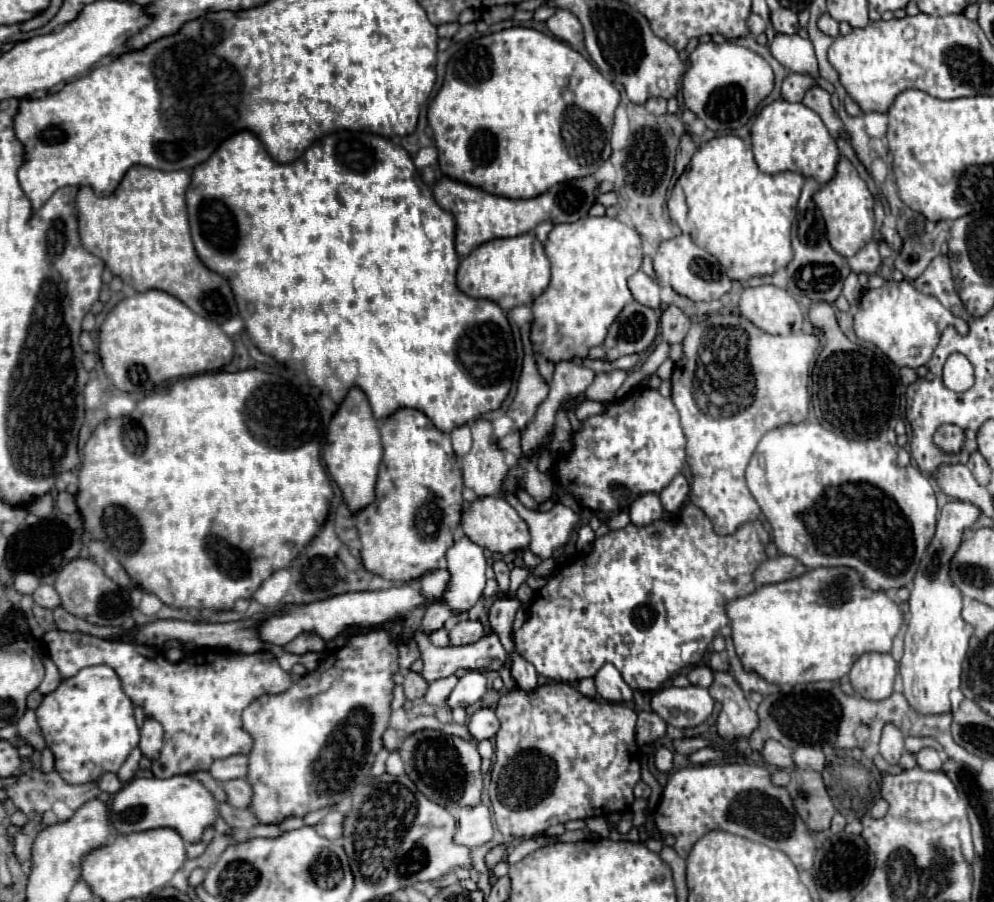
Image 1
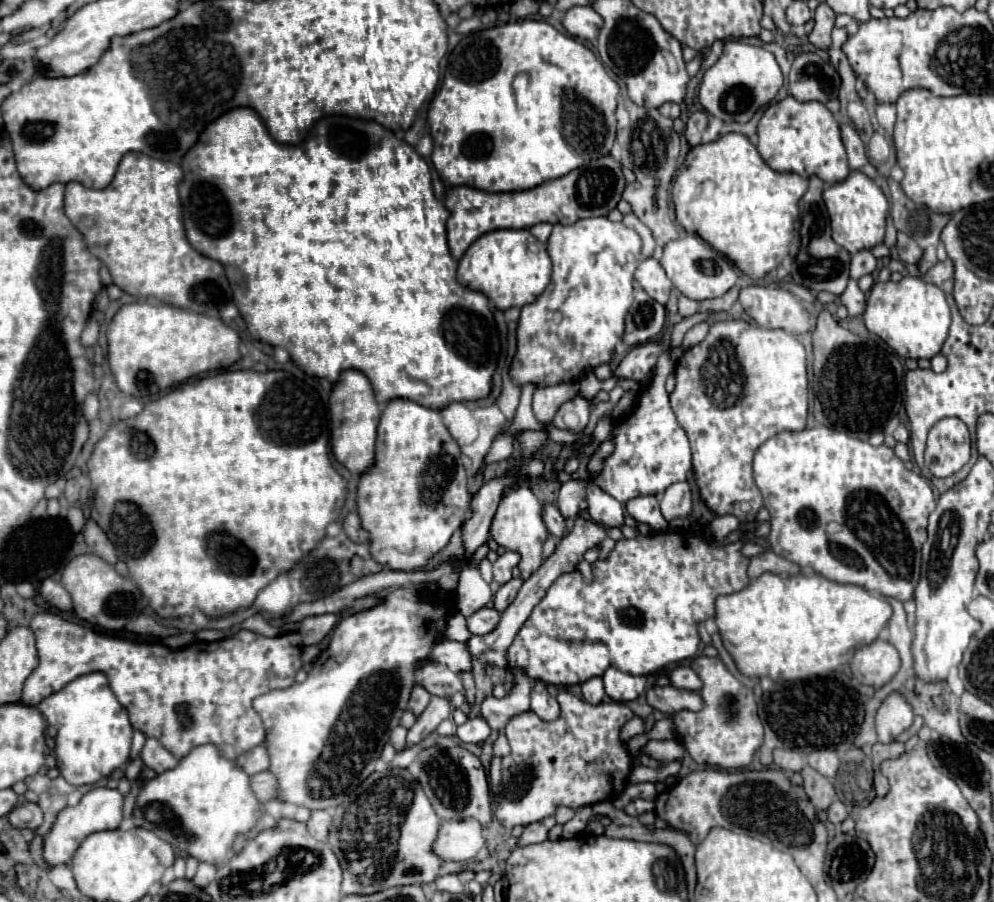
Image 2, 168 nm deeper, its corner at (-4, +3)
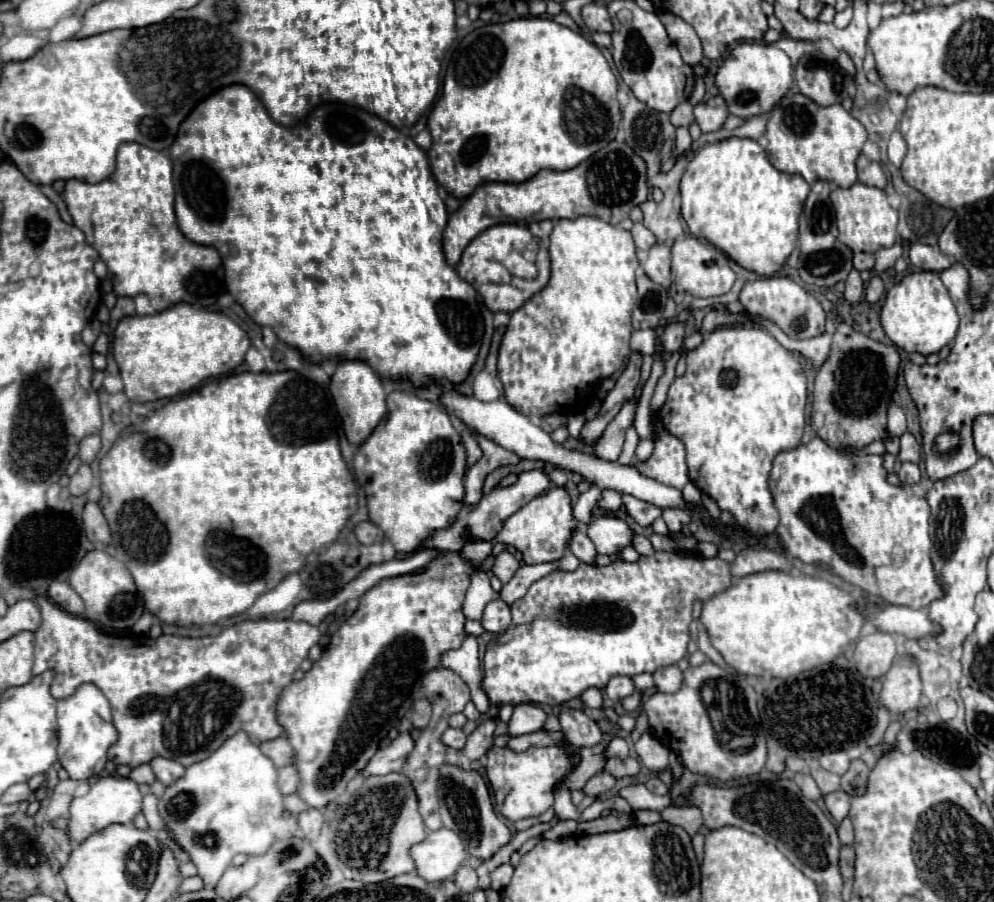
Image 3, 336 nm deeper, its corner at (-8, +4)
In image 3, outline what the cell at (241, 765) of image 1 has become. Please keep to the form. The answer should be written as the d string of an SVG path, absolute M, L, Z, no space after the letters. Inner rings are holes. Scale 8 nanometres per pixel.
M280 735L280 737L272 739L272 741L262 743L260 749L264 751L264 755L268 755L274 761L276 767L292 765L294 757L296 757L296 753L294 753L294 749L292 749L292 745L290 745L290 741L288 741L286 735Z

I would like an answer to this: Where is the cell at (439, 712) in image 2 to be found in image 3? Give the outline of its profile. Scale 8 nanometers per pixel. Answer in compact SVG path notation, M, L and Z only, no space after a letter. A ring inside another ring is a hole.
M410 733L398 735L386 749L380 749L366 769L362 769L362 775L386 775L386 773L398 773L404 767L406 757L414 749L414 741L410 739Z

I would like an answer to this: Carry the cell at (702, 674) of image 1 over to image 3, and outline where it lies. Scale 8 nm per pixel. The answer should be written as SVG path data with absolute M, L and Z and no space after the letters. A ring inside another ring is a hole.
M676 665L656 669L652 673L652 677L654 677L656 689L662 693L676 693L680 689L680 683L682 683L682 671Z

